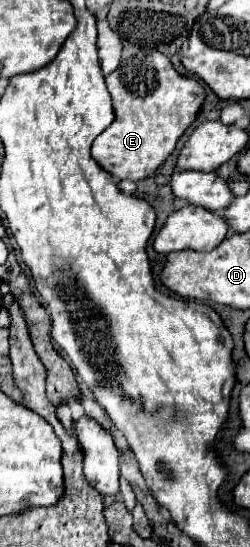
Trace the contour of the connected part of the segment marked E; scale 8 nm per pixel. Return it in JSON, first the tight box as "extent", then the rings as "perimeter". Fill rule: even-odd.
{"extent":[91,51,205,181],"perimeter":[[[159,51],[141,61],[121,63],[105,81],[111,87],[115,121],[93,141],[91,155],[117,181],[141,181],[153,175],[175,151],[177,141],[193,125],[205,103],[205,89],[199,81],[179,75],[169,57]]]}

